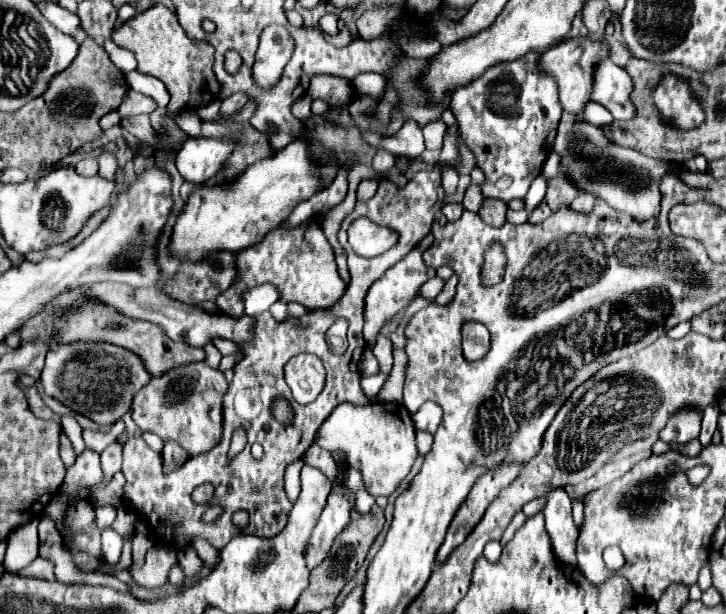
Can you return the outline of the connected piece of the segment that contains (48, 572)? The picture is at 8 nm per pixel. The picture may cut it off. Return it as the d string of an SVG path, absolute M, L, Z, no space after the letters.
M38 556L29 566L19 573L25 577L34 577L45 580L55 580L54 564L48 559Z

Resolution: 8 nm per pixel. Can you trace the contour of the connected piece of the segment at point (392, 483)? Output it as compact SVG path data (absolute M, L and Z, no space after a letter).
M350 402L340 404L324 420L316 434L316 442L330 452L346 452L350 466L360 470L366 492L372 496L390 496L406 478L418 456L414 422L406 406L398 402L374 402L370 406L356 406Z

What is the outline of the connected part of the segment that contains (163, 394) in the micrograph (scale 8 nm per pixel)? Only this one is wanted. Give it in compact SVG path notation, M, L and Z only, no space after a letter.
M206 362L178 366L158 378L152 378L134 396L134 422L142 430L150 430L164 440L178 442L190 456L208 452L222 432L222 396L228 382L220 370L210 368Z

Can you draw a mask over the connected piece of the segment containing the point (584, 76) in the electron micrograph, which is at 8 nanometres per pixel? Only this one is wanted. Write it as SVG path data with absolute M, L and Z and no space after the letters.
M588 36L566 38L542 54L538 70L540 70L540 74L546 74L556 80L558 92L560 92L560 106L564 112L578 114L584 108L584 104L588 102L590 92L592 92L592 68L598 60L604 60L606 54L608 54L608 48L606 48L604 40L594 40Z

